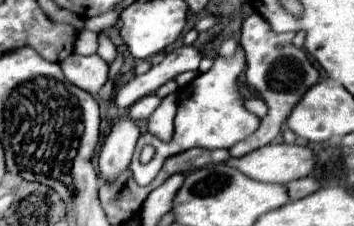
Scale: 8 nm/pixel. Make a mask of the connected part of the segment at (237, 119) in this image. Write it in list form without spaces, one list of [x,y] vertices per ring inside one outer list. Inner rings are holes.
[[[238,47],[232,57],[222,57],[218,55],[214,59],[214,65],[208,73],[200,73],[190,85],[186,85],[182,91],[178,91],[178,111],[174,117],[174,135],[168,143],[162,143],[156,139],[152,133],[142,133],[136,145],[134,159],[130,163],[134,181],[138,185],[148,185],[160,171],[162,163],[166,157],[176,155],[180,151],[192,149],[192,147],[204,147],[204,149],[230,149],[234,143],[240,139],[246,139],[260,127],[260,119],[252,115],[250,111],[244,109],[242,105],[242,95],[238,91],[238,75],[244,71],[246,59],[244,59],[244,49]],[[144,145],[152,145],[156,149],[156,155],[150,163],[140,163],[138,155]]]

